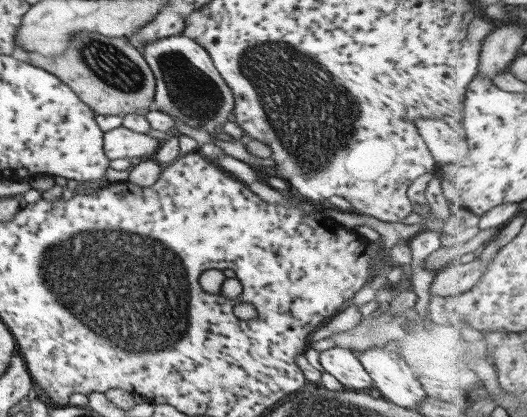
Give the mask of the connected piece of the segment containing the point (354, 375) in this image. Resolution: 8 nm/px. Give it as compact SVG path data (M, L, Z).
M341 347L320 352L322 371L334 376L349 390L368 391L374 382L355 352Z

